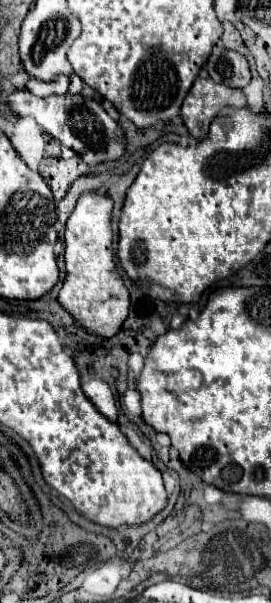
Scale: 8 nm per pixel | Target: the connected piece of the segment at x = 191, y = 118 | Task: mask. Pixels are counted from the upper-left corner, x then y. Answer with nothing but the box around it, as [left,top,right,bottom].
[181,77,243,141]

